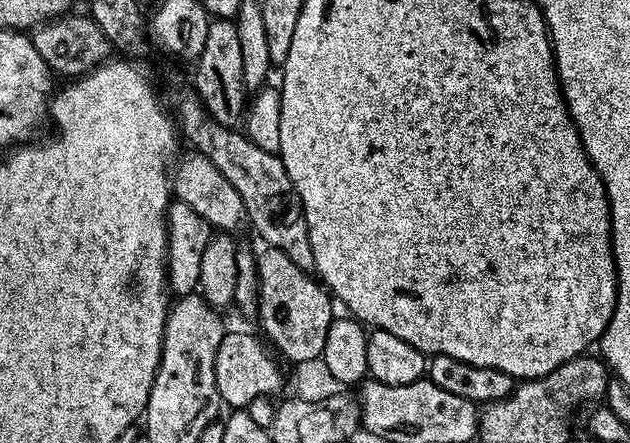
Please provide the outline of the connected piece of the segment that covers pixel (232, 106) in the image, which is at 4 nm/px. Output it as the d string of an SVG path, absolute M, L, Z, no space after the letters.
M214 19L208 25L204 49L193 67L192 86L198 90L198 96L202 98L208 113L212 113L220 125L237 128L243 122L248 106L248 92L244 81L244 60L240 54L238 24L234 19Z

